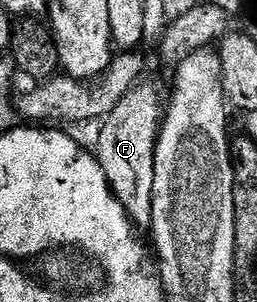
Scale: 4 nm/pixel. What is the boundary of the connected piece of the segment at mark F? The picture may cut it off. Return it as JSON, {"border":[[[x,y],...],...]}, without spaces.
{"border":[[[140,82],[121,99],[116,108],[102,120],[97,158],[111,187],[111,194],[125,210],[136,228],[151,226],[153,205],[153,173],[155,172],[155,142],[159,139],[161,107],[159,91],[151,83]]]}

